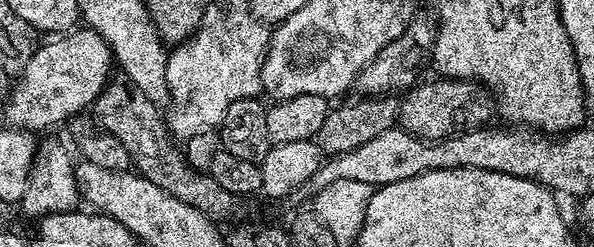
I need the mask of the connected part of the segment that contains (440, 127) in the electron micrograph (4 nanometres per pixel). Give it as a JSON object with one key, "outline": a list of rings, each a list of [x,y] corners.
{"outline":[[[436,77],[430,83],[424,81],[404,92],[401,99],[399,126],[402,131],[418,135],[424,139],[445,139],[476,127],[486,126],[495,115],[495,99],[482,84],[468,79]]]}

